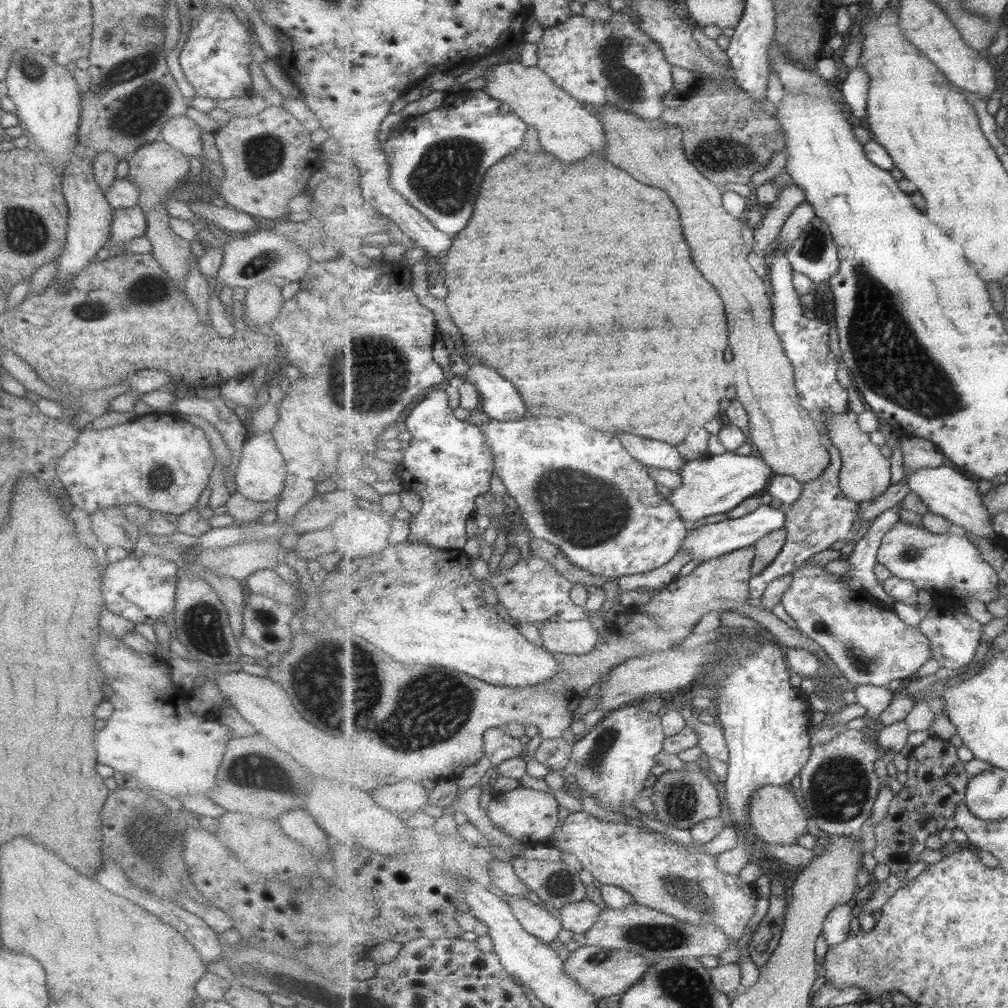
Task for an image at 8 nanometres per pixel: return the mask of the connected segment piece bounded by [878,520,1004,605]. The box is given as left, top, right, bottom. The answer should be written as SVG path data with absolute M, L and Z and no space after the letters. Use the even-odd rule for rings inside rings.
M897 522L885 535L878 552L878 563L891 572L891 576L912 580L919 590L930 593L955 592L962 600L977 597L984 604L1001 599L1004 591L998 588L999 574L983 556L978 544L967 534L956 536L949 532L935 534L924 526Z

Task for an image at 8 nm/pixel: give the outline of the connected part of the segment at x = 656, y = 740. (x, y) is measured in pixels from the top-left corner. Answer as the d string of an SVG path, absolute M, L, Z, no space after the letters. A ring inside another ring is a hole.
M639 702L627 704L621 709L607 714L602 723L597 724L588 735L573 744L572 760L567 772L575 776L574 783L577 784L577 788L592 797L603 809L619 812L621 802L631 802L635 807L635 802L637 802L647 778L651 776L653 767L657 766L657 756L663 752L666 736L661 717L644 710Z

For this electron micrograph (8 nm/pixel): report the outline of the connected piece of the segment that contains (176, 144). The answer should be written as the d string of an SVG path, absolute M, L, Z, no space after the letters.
M185 115L173 116L161 128L160 141L188 158L201 158L203 156L200 138L202 132L201 126Z

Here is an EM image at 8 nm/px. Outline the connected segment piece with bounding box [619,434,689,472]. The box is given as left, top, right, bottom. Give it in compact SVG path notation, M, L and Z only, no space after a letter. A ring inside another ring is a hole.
M621 434L619 440L623 440L625 448L643 464L650 467L667 468L673 472L680 472L685 468L687 460L676 446L666 442L657 442L657 440L647 440L631 434Z

